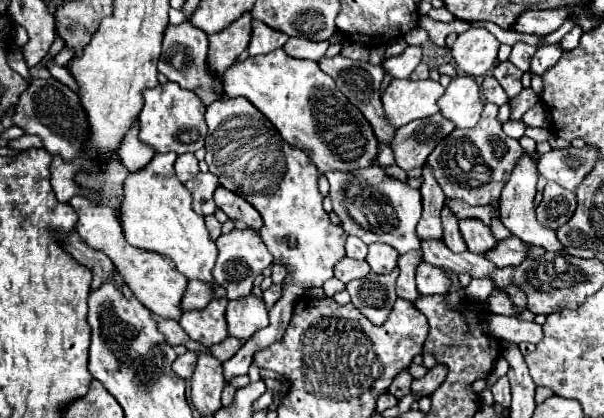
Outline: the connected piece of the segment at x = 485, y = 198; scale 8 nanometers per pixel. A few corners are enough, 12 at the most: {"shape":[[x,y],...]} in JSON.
{"shape":[[487,102],[427,158],[449,198],[497,200],[525,154]]}

